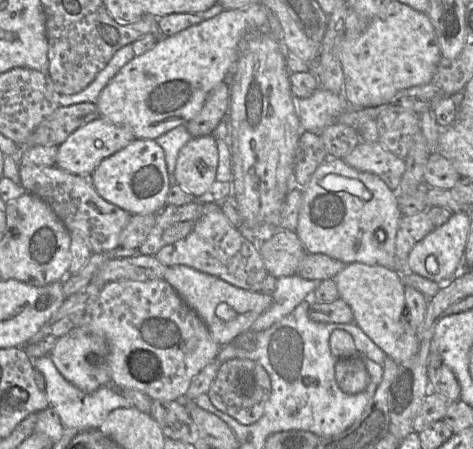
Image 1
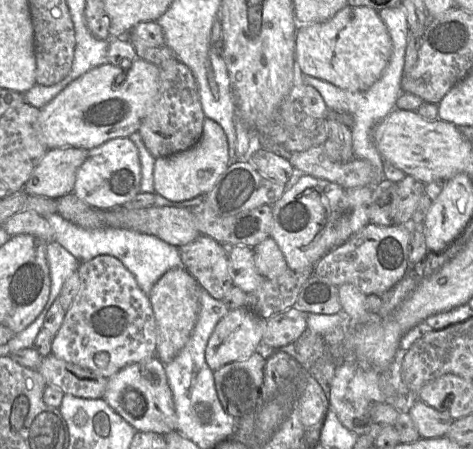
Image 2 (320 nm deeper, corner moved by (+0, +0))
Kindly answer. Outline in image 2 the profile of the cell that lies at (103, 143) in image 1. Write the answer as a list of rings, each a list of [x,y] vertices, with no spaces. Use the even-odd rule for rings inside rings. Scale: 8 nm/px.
[[[77,147],[48,149],[25,183],[28,196],[58,199],[73,192],[76,173],[88,150]]]

